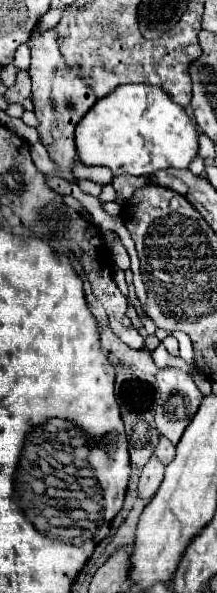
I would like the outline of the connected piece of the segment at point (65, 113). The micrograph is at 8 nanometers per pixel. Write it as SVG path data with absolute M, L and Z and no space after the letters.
M55 28L51 30L43 30L31 32L31 68L29 68L29 76L33 82L33 92L31 92L31 100L33 100L33 112L39 120L37 124L37 132L39 132L39 140L45 146L49 158L55 162L57 172L63 180L71 180L77 182L77 178L73 176L73 164L75 164L75 126L79 124L79 120L83 118L83 114L95 104L97 96L93 92L93 88L83 80L81 72L77 72L77 68L67 66L61 52L59 52L59 36L55 32Z

